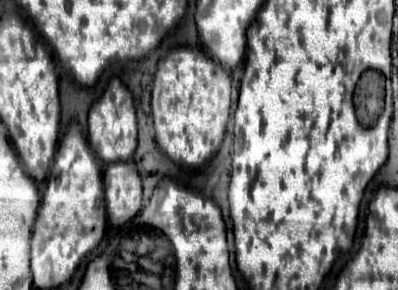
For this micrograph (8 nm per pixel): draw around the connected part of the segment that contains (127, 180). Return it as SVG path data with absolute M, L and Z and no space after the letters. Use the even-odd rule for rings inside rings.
M134 162L108 164L104 170L106 212L112 226L124 226L142 208L142 182Z

